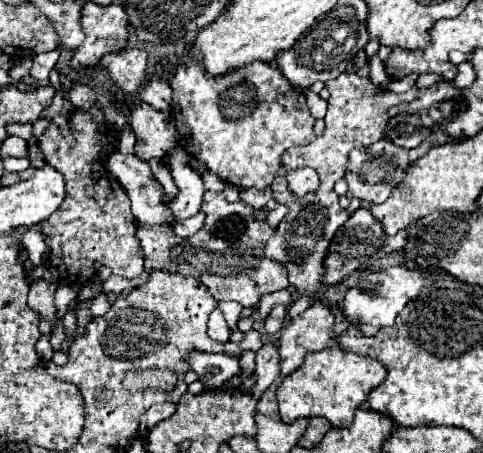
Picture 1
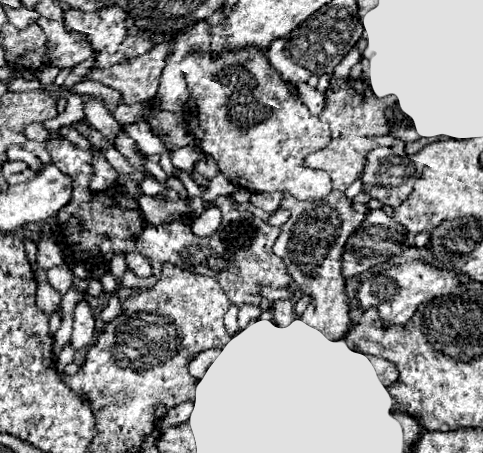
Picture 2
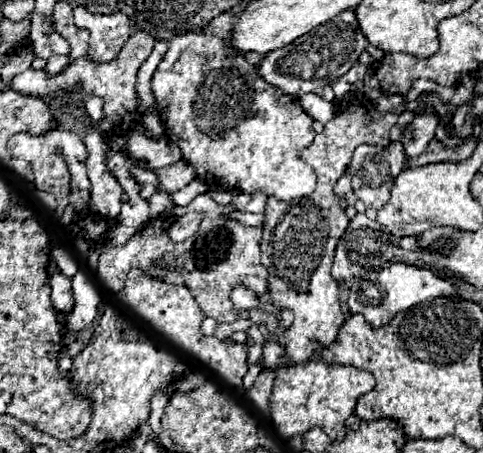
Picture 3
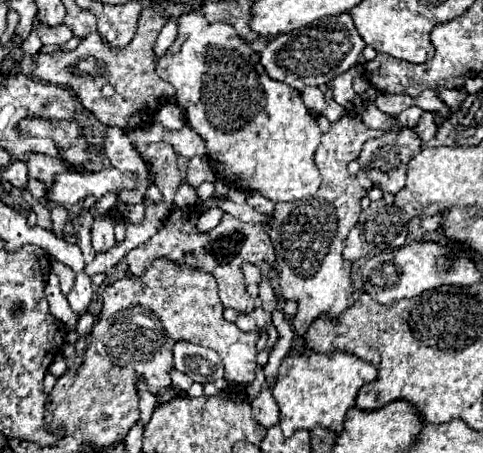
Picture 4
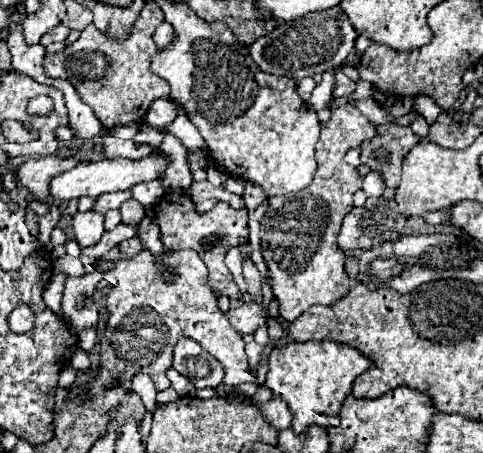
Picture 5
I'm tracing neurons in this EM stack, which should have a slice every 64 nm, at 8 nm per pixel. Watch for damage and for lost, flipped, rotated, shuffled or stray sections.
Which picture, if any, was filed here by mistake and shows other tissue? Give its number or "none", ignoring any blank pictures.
none

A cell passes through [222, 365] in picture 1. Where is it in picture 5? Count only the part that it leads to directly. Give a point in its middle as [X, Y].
[192, 361]

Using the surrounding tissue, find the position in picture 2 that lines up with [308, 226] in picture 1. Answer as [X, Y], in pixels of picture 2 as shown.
[316, 228]

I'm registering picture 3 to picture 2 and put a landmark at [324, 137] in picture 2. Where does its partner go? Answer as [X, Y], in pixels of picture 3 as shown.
[306, 133]

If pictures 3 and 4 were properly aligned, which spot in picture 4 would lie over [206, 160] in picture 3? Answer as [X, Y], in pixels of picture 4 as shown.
[221, 158]

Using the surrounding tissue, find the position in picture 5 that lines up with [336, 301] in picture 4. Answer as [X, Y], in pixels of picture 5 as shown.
[325, 297]

